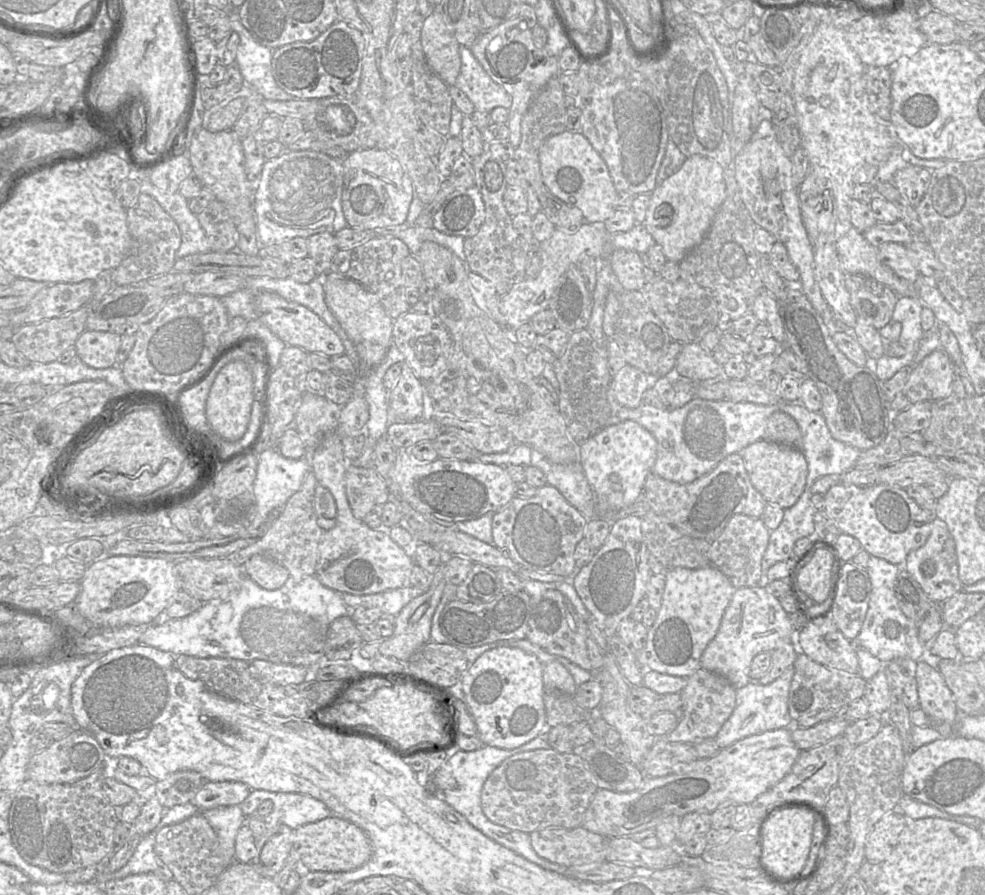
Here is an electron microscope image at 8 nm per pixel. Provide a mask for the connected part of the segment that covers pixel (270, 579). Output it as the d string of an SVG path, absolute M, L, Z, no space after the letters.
M254 555L243 565L244 575L266 590L281 588L290 577L289 571L267 556Z

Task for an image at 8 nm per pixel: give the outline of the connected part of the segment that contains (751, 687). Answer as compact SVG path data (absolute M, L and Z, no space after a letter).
M791 666L770 684L760 685L750 682L748 685L736 689L735 708L715 737L719 748L727 748L748 736L780 728L790 728L794 721L788 712L788 696L793 675L794 668Z

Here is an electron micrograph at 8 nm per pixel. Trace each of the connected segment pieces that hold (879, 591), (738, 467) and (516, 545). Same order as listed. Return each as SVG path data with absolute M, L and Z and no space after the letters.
M870 557L866 568L871 582L868 610L858 636L851 642L857 648L859 675L866 681L883 669L885 663L910 659L920 661L925 648L918 638L918 624L901 611L894 593L894 583L902 567L877 557Z
M730 454L709 473L687 484L668 481L650 473L644 484L643 497L651 511L681 533L710 543L719 537L733 515L761 518L767 505L751 484L741 454Z
M546 484L538 488L534 496L515 496L507 506L494 513L493 543L527 569L567 578L574 572L575 548L584 538L587 521L557 488Z

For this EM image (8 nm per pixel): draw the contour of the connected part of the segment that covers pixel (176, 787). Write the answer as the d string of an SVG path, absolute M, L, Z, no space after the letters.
M180 770L155 784L155 796L164 808L190 802L206 781L197 772Z

